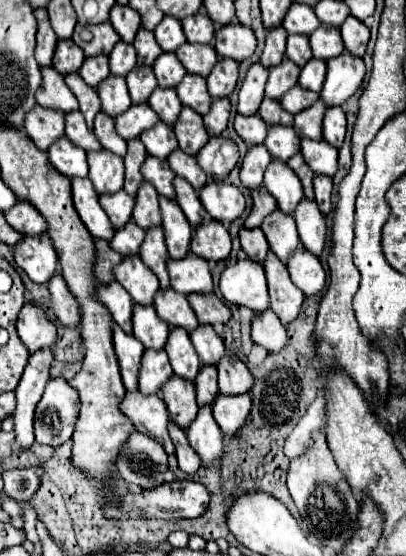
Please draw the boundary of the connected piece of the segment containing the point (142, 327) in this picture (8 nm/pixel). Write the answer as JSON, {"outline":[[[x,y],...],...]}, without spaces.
{"outline":[[[134,305],[132,311],[132,323],[134,323],[134,331],[132,335],[146,347],[146,349],[162,349],[170,327],[168,323],[162,323],[156,315],[154,307],[140,307]]]}

